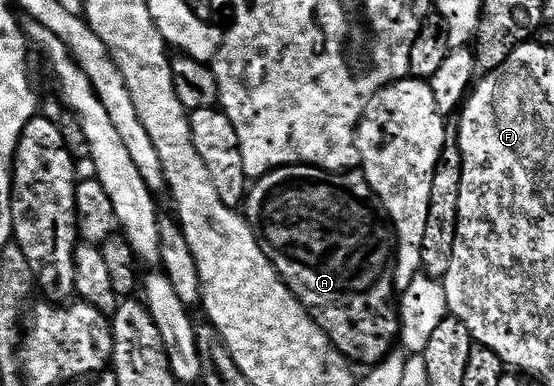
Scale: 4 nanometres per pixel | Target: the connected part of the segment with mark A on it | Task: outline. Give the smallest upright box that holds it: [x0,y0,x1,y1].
[245,164,399,364]

